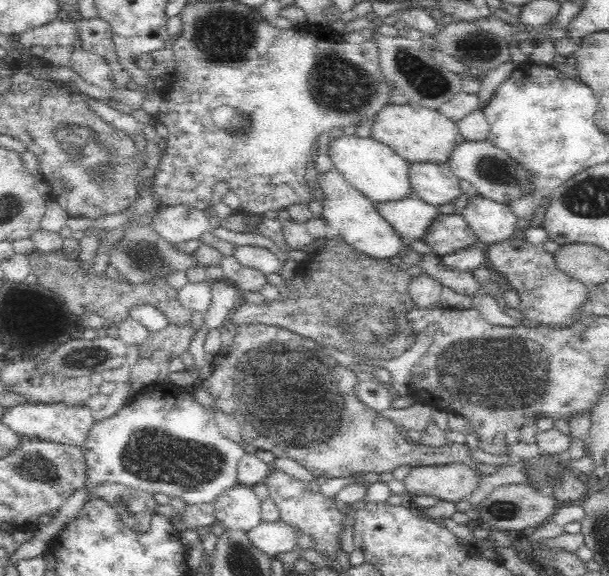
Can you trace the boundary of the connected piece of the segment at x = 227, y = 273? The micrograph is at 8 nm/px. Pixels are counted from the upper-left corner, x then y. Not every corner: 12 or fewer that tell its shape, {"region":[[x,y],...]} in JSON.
{"region":[[224,256],[224,280],[239,292],[260,292],[267,283],[259,270]]}

